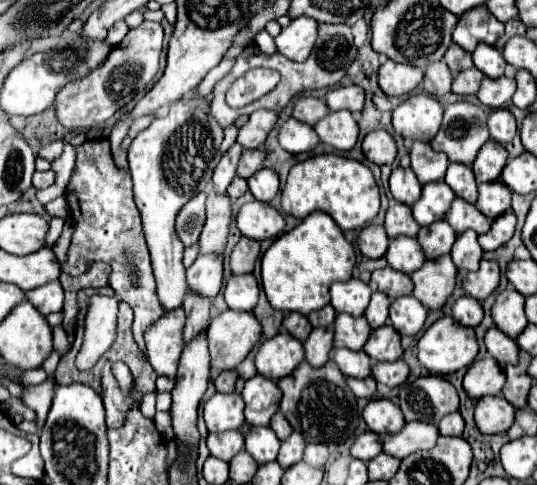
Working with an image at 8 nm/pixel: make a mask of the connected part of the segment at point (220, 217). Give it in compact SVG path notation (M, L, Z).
M209 190L207 222L199 238L203 254L223 252L229 236L229 224L231 224L231 198L227 198L227 194L217 194L215 190Z

